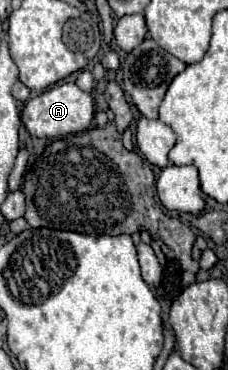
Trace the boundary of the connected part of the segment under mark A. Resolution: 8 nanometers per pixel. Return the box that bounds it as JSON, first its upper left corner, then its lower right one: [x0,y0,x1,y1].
[21,82,95,138]

